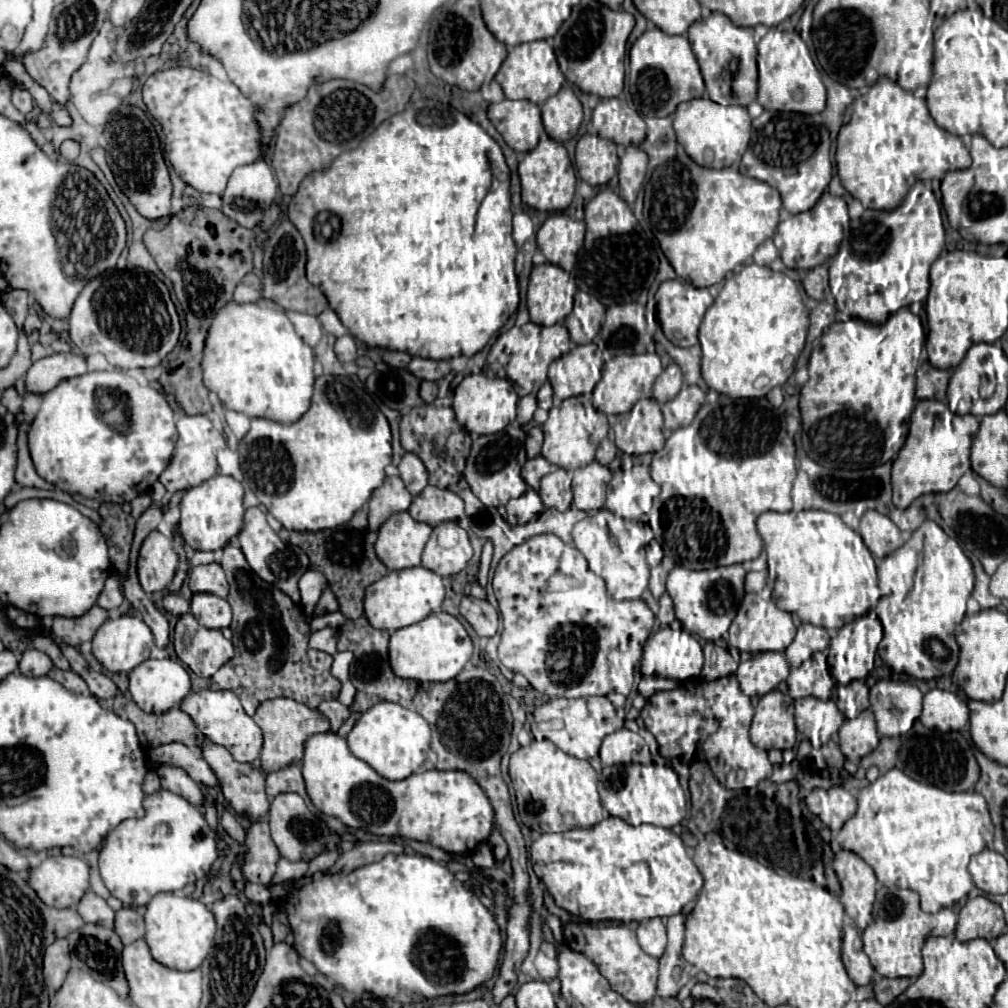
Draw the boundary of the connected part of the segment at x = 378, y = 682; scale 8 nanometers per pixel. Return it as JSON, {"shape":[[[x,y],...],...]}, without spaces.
{"shape":[[[365,617],[353,619],[353,621],[345,621],[339,629],[339,641],[337,641],[337,649],[339,651],[351,651],[355,655],[353,665],[351,665],[351,683],[357,689],[355,701],[349,707],[353,713],[365,713],[369,707],[373,707],[379,701],[393,701],[393,703],[401,703],[403,707],[411,705],[411,699],[417,691],[417,681],[409,681],[409,679],[399,679],[391,665],[389,665],[389,657],[387,657],[387,643],[389,643],[389,633],[383,629],[375,629],[369,625],[369,621]]]}

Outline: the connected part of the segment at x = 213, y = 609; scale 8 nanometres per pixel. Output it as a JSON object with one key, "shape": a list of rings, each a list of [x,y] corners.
{"shape":[[[195,593],[191,599],[191,613],[209,629],[225,629],[231,623],[229,603],[213,593]]]}

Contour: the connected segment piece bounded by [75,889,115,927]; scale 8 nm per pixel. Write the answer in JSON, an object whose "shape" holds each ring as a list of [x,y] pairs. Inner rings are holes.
{"shape":[[[91,889],[85,893],[85,897],[81,897],[75,909],[81,913],[85,923],[99,923],[105,927],[113,927],[115,911],[105,903],[105,899],[95,895]]]}

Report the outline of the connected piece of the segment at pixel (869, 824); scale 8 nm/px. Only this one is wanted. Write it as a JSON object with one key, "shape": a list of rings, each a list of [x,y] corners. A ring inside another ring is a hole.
{"shape":[[[889,769],[859,791],[857,803],[857,813],[843,825],[835,841],[841,849],[853,851],[869,863],[879,883],[917,891],[921,909],[929,913],[967,897],[973,889],[967,871],[969,859],[993,843],[993,823],[981,793],[943,791],[923,785],[899,769]]]}

